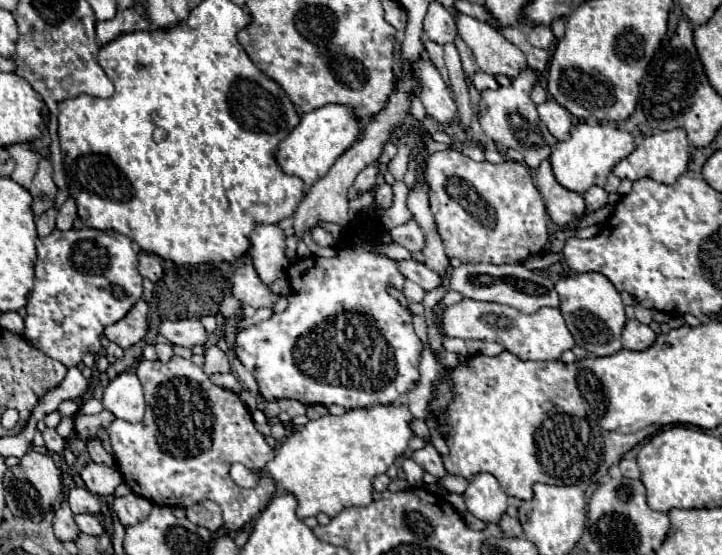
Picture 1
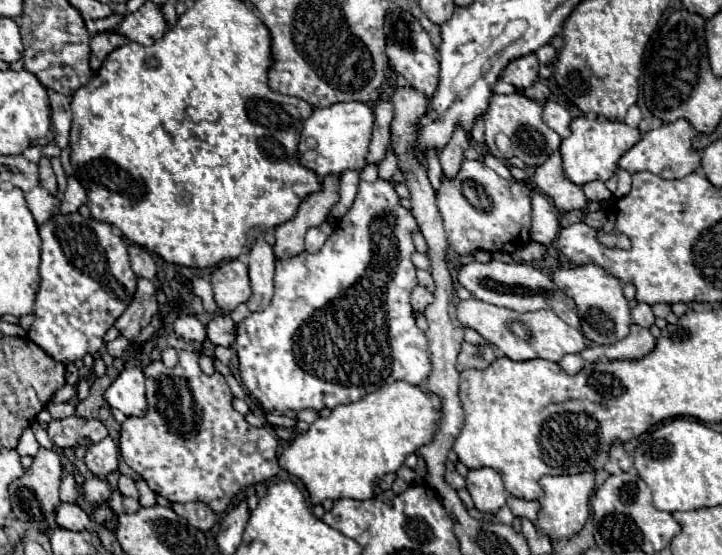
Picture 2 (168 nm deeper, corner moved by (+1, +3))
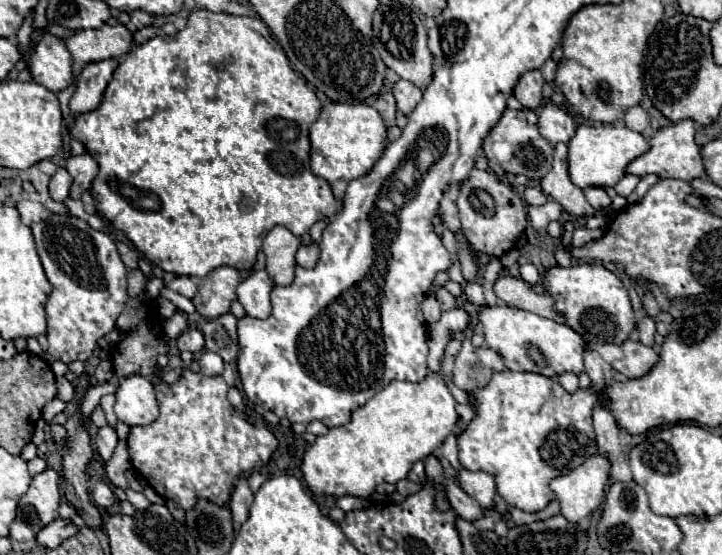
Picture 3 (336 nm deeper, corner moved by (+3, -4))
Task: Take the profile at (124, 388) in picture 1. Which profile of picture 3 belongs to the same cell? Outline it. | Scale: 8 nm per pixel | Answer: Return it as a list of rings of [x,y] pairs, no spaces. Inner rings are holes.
[[[141,375],[125,377],[115,393],[115,415],[127,425],[153,423],[159,415],[153,385]]]

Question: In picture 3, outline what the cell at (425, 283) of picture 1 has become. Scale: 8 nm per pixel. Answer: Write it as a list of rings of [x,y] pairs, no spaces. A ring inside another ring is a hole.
[[[437,287],[435,289],[435,299],[439,301],[441,305],[441,311],[449,311],[449,309],[455,309],[455,297],[449,295],[443,287]]]

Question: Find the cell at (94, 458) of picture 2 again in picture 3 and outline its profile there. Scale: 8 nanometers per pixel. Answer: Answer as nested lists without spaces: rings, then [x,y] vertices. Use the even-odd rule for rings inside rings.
[[[105,425],[103,429],[99,429],[97,439],[95,439],[95,447],[97,447],[97,453],[99,453],[99,457],[101,457],[103,463],[107,463],[113,457],[115,445],[117,445],[117,433],[115,433],[115,429],[111,429],[109,425]]]

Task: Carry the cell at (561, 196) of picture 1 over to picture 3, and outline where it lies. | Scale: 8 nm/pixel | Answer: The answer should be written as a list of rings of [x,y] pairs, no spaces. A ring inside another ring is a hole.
[[[559,143],[553,155],[551,171],[541,179],[541,189],[547,197],[557,201],[561,209],[571,217],[585,217],[593,215],[595,209],[583,195],[583,189],[571,183],[567,173],[567,145]]]

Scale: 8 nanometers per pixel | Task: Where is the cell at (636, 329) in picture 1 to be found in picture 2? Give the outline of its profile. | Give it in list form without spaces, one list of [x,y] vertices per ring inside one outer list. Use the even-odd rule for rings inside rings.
[[[633,324],[627,338],[611,346],[599,346],[599,348],[601,348],[601,354],[609,360],[639,360],[655,348],[655,338],[647,328]]]

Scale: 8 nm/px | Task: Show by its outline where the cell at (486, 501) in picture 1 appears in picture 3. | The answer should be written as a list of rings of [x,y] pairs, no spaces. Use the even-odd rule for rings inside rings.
[[[461,469],[459,471],[459,485],[461,489],[471,495],[483,509],[489,509],[493,507],[493,497],[497,493],[497,483],[493,479],[493,475],[489,473],[483,473],[483,471],[467,471],[467,469]]]

